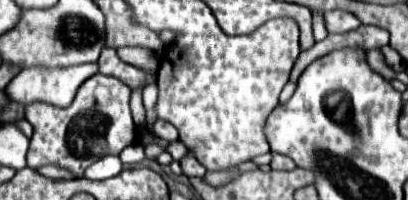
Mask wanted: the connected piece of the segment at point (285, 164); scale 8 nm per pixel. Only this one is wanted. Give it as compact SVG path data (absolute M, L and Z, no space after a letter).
M272 151L272 163L270 163L270 167L272 169L294 169L296 167L296 163L294 161L290 161L290 157L284 157L282 153L276 153L276 151Z

